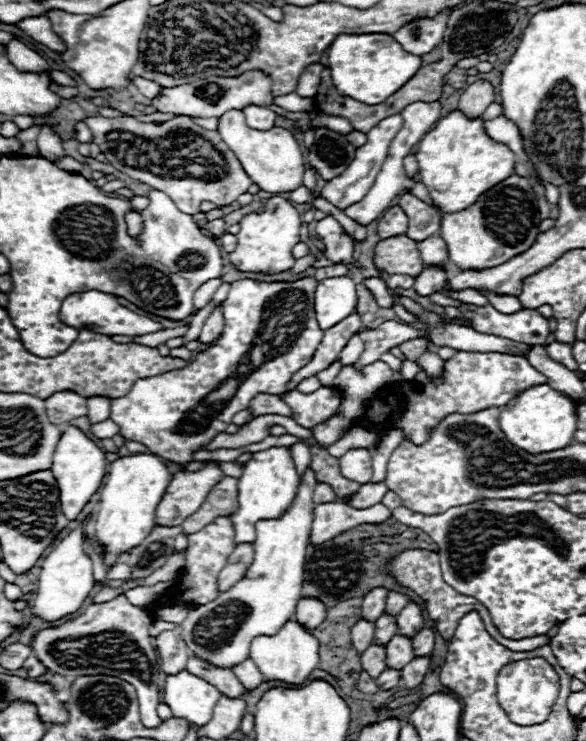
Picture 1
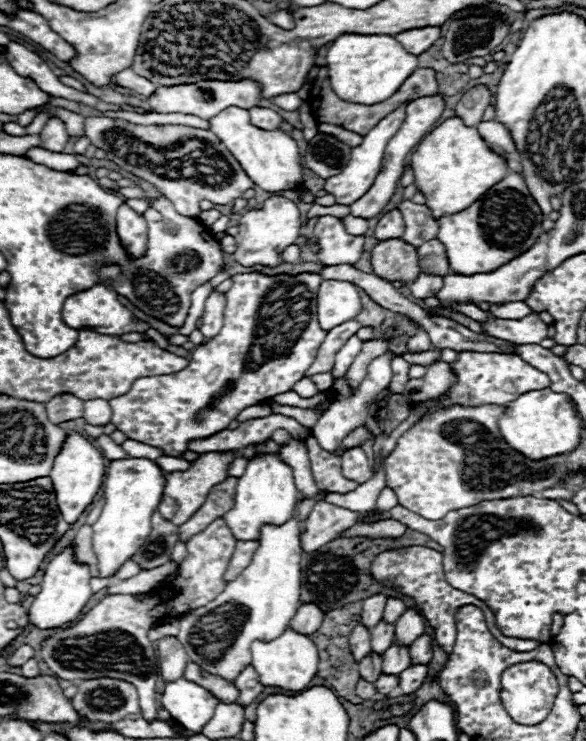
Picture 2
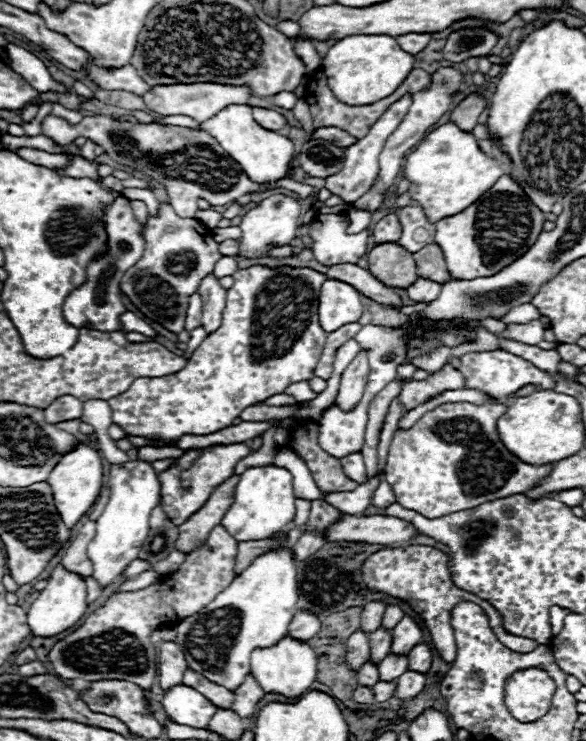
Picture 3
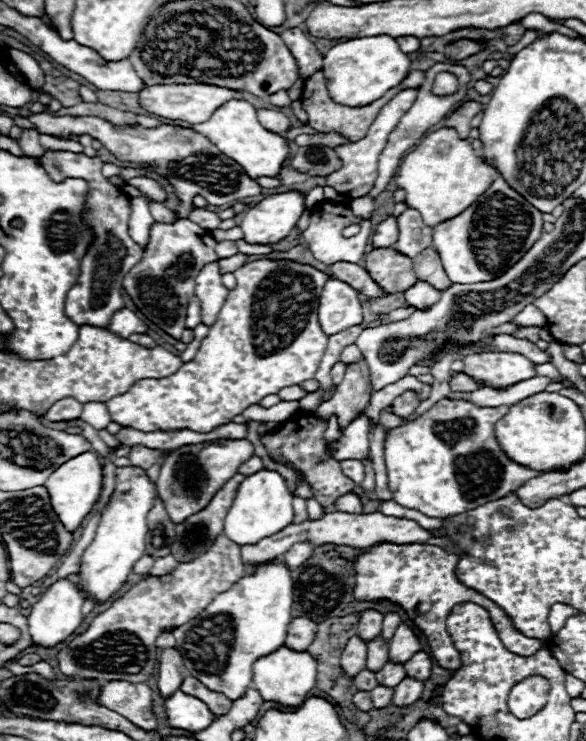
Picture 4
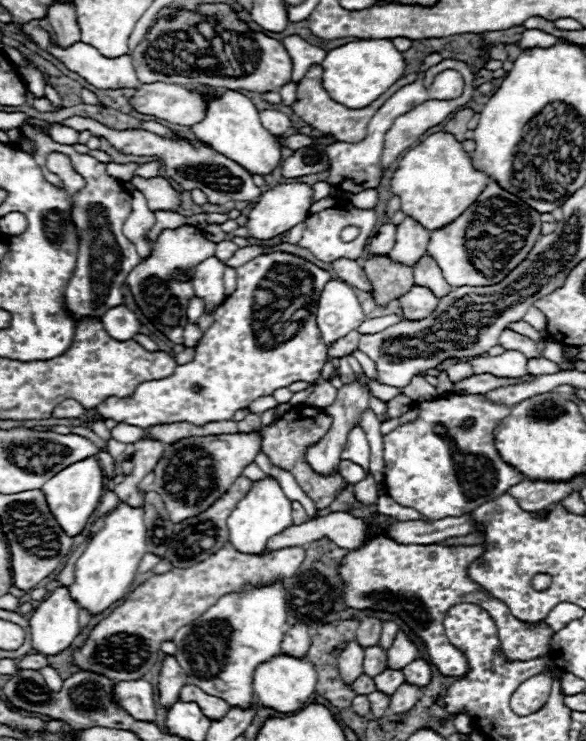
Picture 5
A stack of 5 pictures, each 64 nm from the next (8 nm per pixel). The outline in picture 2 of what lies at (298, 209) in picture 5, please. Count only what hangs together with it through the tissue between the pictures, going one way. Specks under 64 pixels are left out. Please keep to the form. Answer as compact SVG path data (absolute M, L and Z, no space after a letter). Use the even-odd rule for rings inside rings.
M272 196L268 200L264 200L260 210L250 210L240 218L240 232L234 236L238 242L236 252L232 254L232 258L236 262L240 262L242 266L278 266L282 264L282 252L294 244L298 240L298 230L302 226L300 222L300 212L296 208L296 204L284 196Z

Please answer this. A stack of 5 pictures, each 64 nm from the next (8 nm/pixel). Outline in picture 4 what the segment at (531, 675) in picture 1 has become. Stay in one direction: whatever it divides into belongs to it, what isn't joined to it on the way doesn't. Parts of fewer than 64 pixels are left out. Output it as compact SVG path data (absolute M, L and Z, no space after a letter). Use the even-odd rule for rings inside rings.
M528 676L512 686L508 696L510 712L516 718L530 718L540 712L548 702L550 682L544 676Z

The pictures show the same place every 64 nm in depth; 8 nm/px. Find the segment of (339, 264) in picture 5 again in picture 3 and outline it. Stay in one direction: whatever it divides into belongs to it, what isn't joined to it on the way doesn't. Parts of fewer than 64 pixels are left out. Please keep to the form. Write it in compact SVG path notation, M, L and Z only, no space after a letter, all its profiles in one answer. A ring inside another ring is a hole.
M342 264L332 266L332 268L328 268L326 276L332 280L352 284L360 294L364 294L366 298L370 298L378 304L388 304L388 306L394 306L396 310L404 306L402 298L396 294L396 288L382 284L376 276L372 276L368 270L364 270L360 266L342 266Z

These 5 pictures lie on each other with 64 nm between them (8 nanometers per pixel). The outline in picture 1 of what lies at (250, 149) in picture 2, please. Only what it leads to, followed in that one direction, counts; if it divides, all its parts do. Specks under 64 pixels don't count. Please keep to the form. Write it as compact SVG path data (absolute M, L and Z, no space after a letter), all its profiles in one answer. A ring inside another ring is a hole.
M230 110L228 114L220 116L218 132L224 138L224 142L232 148L232 152L238 156L240 164L244 166L252 182L260 186L260 190L280 194L280 192L292 192L298 186L302 186L302 174L304 174L302 150L290 130L278 126L274 126L272 130L248 128L244 118L240 116L240 110Z

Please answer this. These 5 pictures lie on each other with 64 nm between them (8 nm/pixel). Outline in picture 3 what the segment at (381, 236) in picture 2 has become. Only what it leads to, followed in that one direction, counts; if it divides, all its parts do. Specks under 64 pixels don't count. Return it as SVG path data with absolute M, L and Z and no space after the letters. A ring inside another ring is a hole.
M388 214L384 216L376 226L374 226L374 242L376 244L382 244L382 242L398 242L402 234L402 226L400 226L400 220L396 214Z

